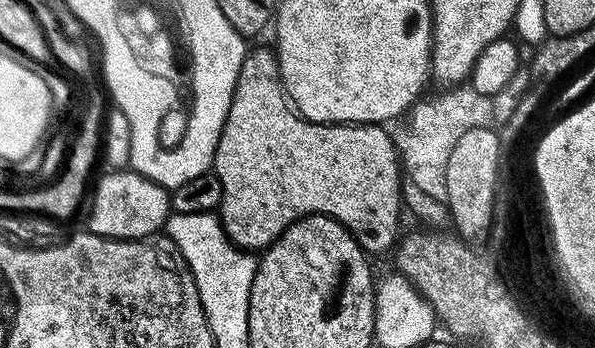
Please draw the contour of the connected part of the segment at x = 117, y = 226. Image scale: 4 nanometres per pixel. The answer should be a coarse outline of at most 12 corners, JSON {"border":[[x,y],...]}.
{"border":[[133,169],[92,187],[88,227],[146,241],[165,228],[170,191]]}

